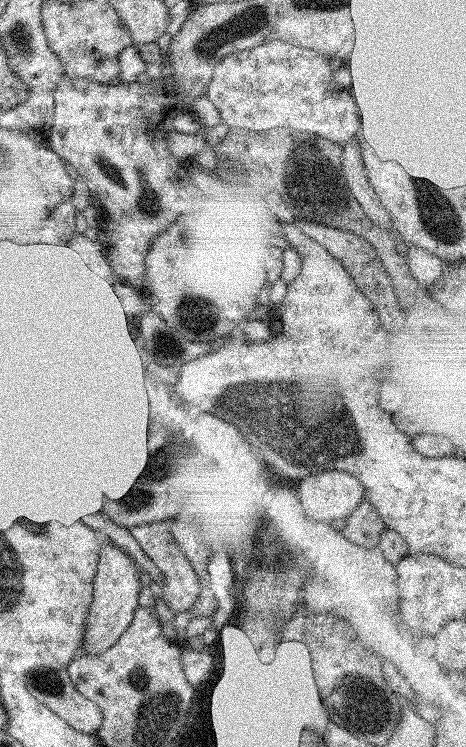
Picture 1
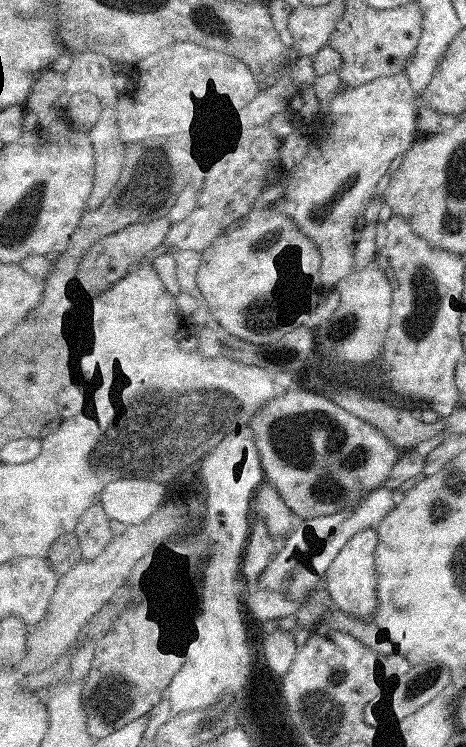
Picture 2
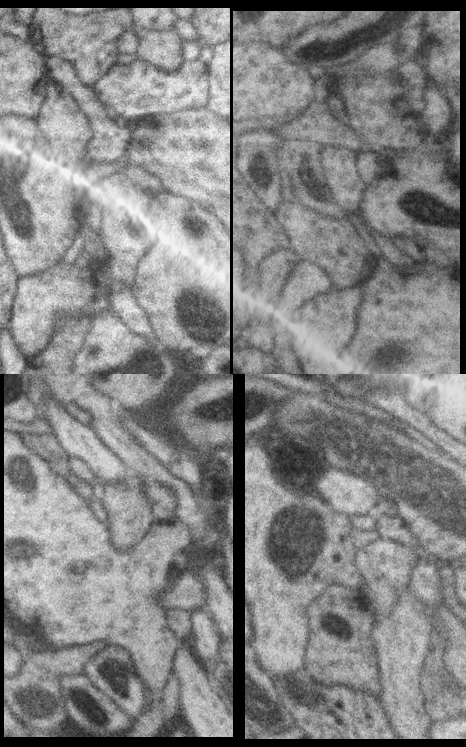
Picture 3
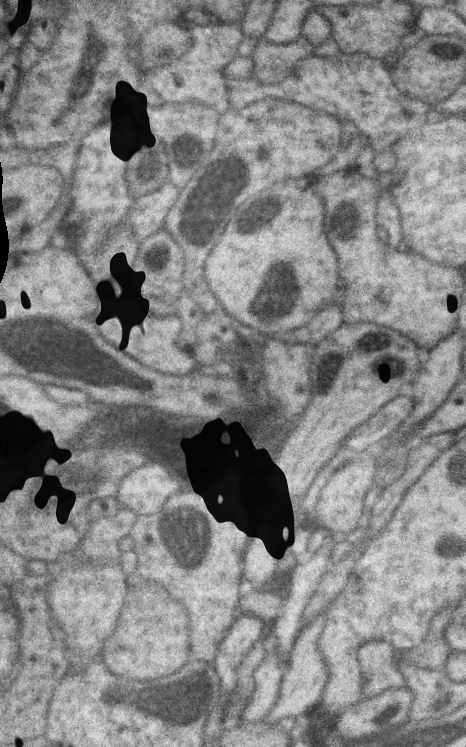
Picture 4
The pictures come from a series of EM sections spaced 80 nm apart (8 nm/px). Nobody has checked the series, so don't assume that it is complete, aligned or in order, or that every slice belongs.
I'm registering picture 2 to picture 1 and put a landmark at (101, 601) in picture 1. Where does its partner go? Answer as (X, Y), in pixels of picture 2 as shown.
(369, 596)

